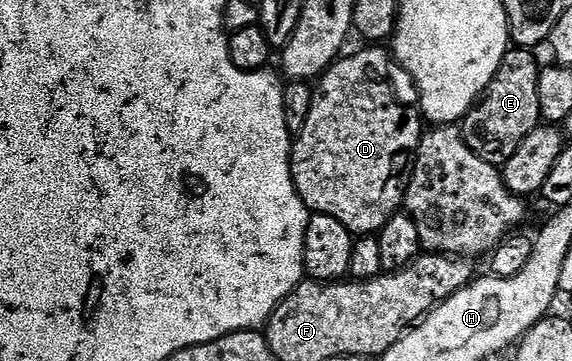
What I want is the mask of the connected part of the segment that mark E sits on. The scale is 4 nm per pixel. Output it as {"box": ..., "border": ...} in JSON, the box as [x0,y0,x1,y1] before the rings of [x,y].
{"box":[461,49,541,165],"border":[[[508,49],[493,81],[483,90],[479,102],[461,120],[463,140],[467,142],[469,149],[473,149],[473,153],[477,153],[477,157],[481,157],[485,161],[496,165],[507,163],[509,157],[513,157],[513,153],[517,153],[521,141],[525,141],[525,137],[529,137],[529,133],[533,133],[533,129],[540,126],[537,85],[539,84],[541,63],[538,63],[531,55],[534,54],[527,49]]]}

